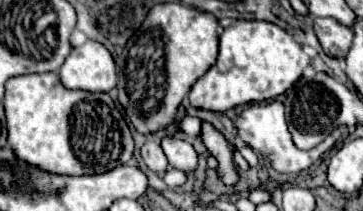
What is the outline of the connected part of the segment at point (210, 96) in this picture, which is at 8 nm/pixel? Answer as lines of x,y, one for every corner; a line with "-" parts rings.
239,20
239,24
221,32
219,58
209,72
193,84
189,102
195,108
225,112
241,104
271,100
289,90
309,64
311,58
303,52
301,44
279,26
261,20

